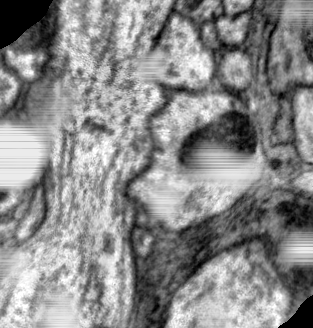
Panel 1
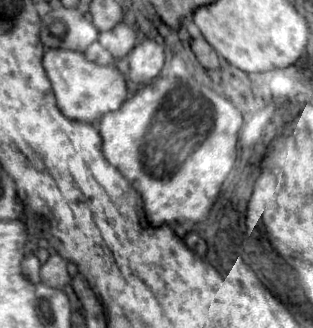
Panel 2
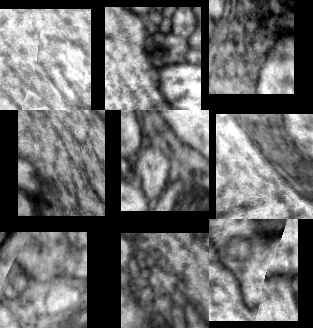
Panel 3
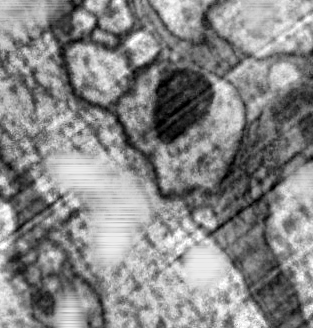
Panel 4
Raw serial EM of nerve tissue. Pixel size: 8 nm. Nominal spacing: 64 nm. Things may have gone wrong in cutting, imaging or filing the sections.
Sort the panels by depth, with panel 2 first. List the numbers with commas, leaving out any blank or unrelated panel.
2, 1, 4, 3

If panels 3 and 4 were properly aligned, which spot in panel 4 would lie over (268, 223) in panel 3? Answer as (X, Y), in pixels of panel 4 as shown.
(169, 112)

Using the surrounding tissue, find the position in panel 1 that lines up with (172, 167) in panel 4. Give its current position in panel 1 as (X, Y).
(168, 179)

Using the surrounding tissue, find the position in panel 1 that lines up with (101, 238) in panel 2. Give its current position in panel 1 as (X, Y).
(84, 163)

